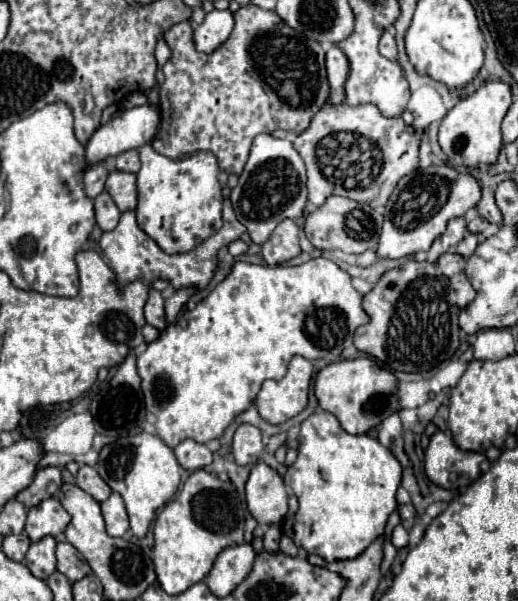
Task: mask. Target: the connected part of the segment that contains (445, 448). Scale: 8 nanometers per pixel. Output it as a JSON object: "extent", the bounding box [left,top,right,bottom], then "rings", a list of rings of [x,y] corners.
{"extent":[426,432,484,488],"rings":[[[436,432],[430,438],[430,446],[426,448],[426,474],[428,478],[442,486],[442,488],[454,488],[452,484],[452,474],[460,476],[468,476],[470,480],[478,478],[480,474],[480,464],[484,460],[484,454],[478,452],[464,452],[460,450],[452,436],[448,432]]]}

